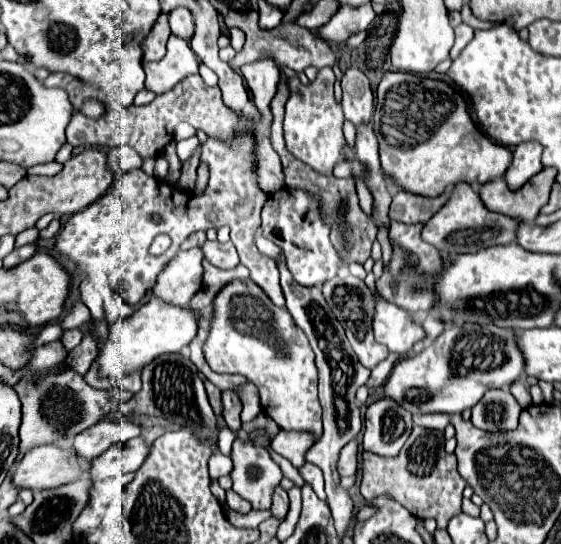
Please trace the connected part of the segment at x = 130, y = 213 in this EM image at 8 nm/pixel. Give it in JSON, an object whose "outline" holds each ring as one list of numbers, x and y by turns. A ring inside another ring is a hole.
{"outline":[[207,138,207,142,201,146,200,161,209,164,211,178,201,196,189,196,159,178,147,176,143,170,133,170,115,178,113,188,109,188,105,196,89,204,89,208,67,218,55,236,57,252,79,266,91,264,91,270,107,272,111,288,129,306,135,306,153,288,157,274,177,254,179,246,191,232,229,226,231,242,237,248,241,264,249,268,251,280,261,290,265,290,273,304,285,308,275,260,261,254,253,242,253,236,259,228,259,212,267,200,267,194,263,194,257,186,253,148,249,142,249,138,239,138,237,146,229,146,229,142],[155,214,161,218,161,222,153,220],[157,234,167,234,171,238,171,246,161,256,149,256,147,248]]}

